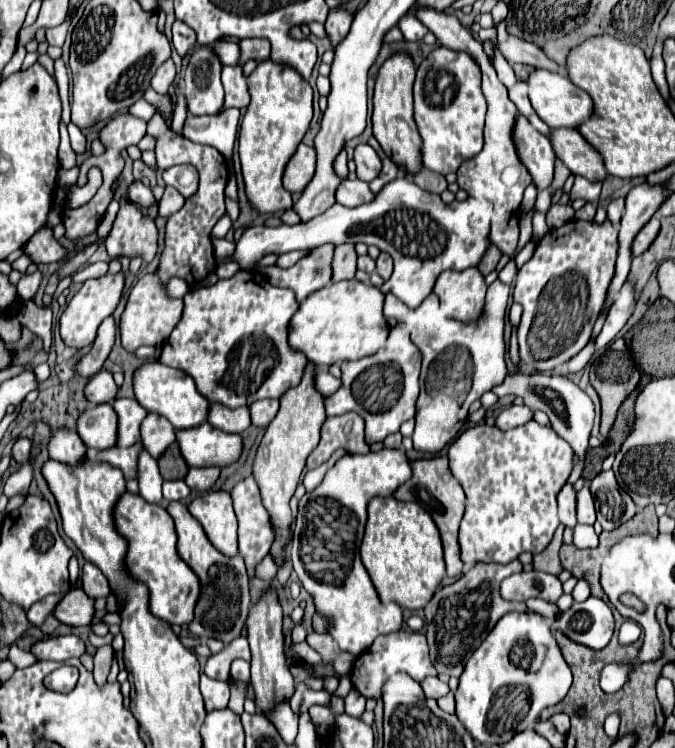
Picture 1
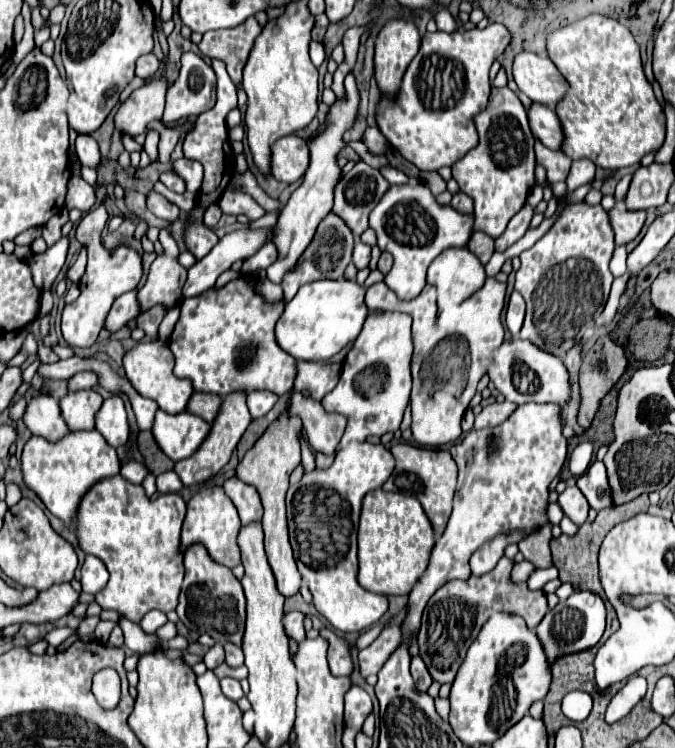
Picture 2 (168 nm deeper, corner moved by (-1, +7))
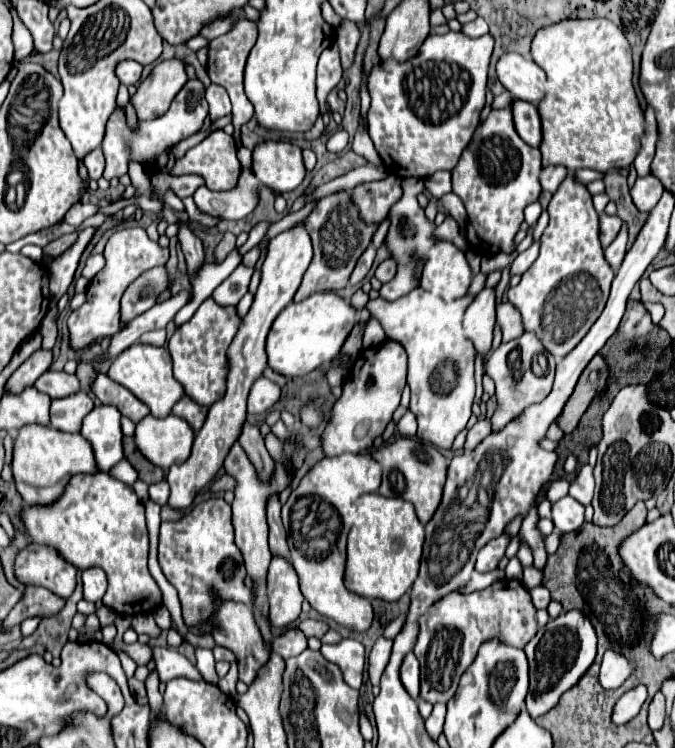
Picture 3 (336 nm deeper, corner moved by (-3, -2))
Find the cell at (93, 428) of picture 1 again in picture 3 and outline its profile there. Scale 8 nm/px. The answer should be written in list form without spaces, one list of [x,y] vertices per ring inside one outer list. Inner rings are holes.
[[[78,390],[76,394],[52,400],[52,404],[50,404],[50,426],[54,424],[54,428],[62,430],[62,432],[78,432],[82,418],[92,408],[94,408],[94,400],[84,390]]]

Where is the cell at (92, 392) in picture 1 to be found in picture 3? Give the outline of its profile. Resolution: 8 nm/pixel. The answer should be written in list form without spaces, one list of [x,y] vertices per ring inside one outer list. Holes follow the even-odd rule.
[[[46,370],[36,382],[34,386],[48,394],[50,398],[62,398],[62,396],[70,396],[74,392],[80,390],[80,382],[74,374],[66,374],[64,370],[62,372],[56,372],[56,370]]]

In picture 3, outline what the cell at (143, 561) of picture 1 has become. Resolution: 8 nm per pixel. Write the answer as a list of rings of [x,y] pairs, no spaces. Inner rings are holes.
[[[98,472],[98,474],[76,474],[70,478],[70,482],[64,488],[64,494],[54,500],[52,504],[36,504],[36,506],[22,506],[20,520],[24,524],[24,530],[32,538],[34,544],[50,546],[54,548],[64,560],[74,564],[78,570],[86,570],[92,566],[98,566],[108,576],[108,590],[102,602],[112,608],[118,614],[150,614],[160,606],[162,592],[154,578],[148,572],[148,530],[144,520],[144,506],[134,494],[134,490],[120,480],[116,480],[110,474]]]

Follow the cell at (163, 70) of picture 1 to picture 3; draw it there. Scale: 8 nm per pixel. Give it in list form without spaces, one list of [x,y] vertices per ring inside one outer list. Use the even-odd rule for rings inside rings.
[[[124,60],[116,66],[116,76],[122,84],[130,86],[130,84],[136,84],[140,80],[140,74],[142,74],[142,66],[134,60]]]

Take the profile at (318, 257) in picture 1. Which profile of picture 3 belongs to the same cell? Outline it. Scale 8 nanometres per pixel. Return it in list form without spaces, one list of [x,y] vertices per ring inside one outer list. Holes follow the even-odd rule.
[[[334,192],[324,196],[322,200],[316,202],[314,210],[302,220],[308,228],[308,234],[312,238],[314,246],[314,260],[308,266],[302,284],[294,296],[294,300],[304,300],[306,296],[314,292],[324,292],[324,290],[342,290],[348,284],[348,278],[362,256],[362,252],[370,246],[372,236],[378,228],[378,224],[366,224],[358,212],[358,206],[352,202],[350,192]]]

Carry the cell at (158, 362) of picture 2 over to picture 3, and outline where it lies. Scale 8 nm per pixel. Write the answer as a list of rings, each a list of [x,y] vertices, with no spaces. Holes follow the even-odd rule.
[[[132,344],[130,348],[126,348],[122,354],[118,354],[114,358],[106,376],[112,378],[114,382],[122,384],[124,388],[128,388],[158,418],[164,418],[168,412],[172,412],[174,402],[178,402],[178,398],[184,396],[182,386],[172,376],[172,362],[170,362],[170,354],[168,354],[166,346],[158,348],[158,346],[150,346],[150,344]]]

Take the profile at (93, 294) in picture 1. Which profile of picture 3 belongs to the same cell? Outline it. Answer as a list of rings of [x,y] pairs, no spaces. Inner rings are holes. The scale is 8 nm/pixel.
[[[122,228],[116,230],[108,242],[106,242],[106,266],[90,280],[86,290],[86,302],[78,310],[74,310],[68,318],[68,330],[70,330],[70,344],[76,350],[82,350],[84,346],[92,344],[94,340],[100,340],[104,336],[114,336],[120,330],[120,298],[126,290],[126,286],[138,278],[144,270],[150,270],[154,266],[162,266],[168,262],[168,248],[160,248],[158,242],[152,242],[144,228]]]

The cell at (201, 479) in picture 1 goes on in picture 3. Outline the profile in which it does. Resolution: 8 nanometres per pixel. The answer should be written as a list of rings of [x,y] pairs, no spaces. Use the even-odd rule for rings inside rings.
[[[302,224],[278,234],[276,238],[270,240],[268,244],[268,254],[262,264],[262,278],[260,286],[254,294],[254,302],[248,310],[248,314],[242,318],[242,324],[234,336],[234,342],[228,348],[228,374],[226,374],[226,394],[210,406],[208,418],[200,432],[194,438],[192,454],[190,458],[180,464],[172,466],[168,472],[168,484],[170,484],[170,498],[168,506],[186,510],[194,496],[201,489],[210,484],[216,476],[216,472],[222,468],[222,462],[230,450],[230,446],[238,438],[238,430],[242,430],[242,422],[246,420],[246,398],[250,392],[250,386],[256,378],[262,376],[262,370],[266,368],[266,334],[274,322],[274,318],[292,302],[300,280],[312,260],[312,242],[310,236],[306,234],[306,228]]]

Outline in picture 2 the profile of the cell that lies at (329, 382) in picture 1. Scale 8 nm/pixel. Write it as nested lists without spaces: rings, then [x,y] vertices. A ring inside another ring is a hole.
[[[298,361],[298,379],[294,389],[310,393],[312,399],[322,399],[340,377],[340,365],[338,363],[308,363]]]

